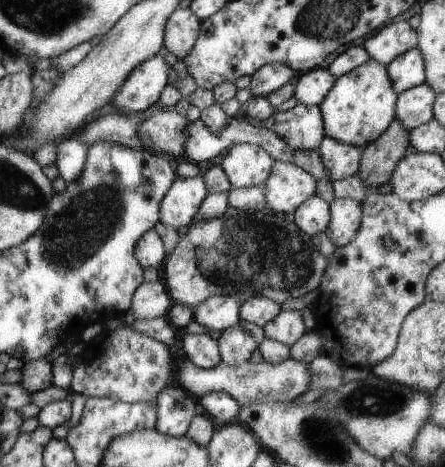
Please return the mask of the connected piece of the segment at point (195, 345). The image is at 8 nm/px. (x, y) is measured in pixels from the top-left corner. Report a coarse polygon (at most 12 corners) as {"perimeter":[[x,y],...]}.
{"perimeter":[[177,331],[183,353],[202,369],[222,360],[218,340],[209,333]]}

